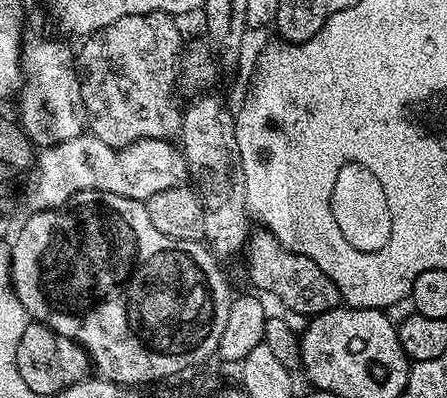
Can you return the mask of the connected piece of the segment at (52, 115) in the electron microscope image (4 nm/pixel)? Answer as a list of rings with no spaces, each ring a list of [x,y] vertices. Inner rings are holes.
[[[27,34],[22,40],[22,85],[17,92],[17,122],[22,132],[30,138],[35,148],[55,147],[64,141],[72,141],[72,137],[83,134],[87,130],[86,106],[82,103],[82,80],[76,66],[76,51],[65,43],[67,40],[49,39],[46,35]]]

